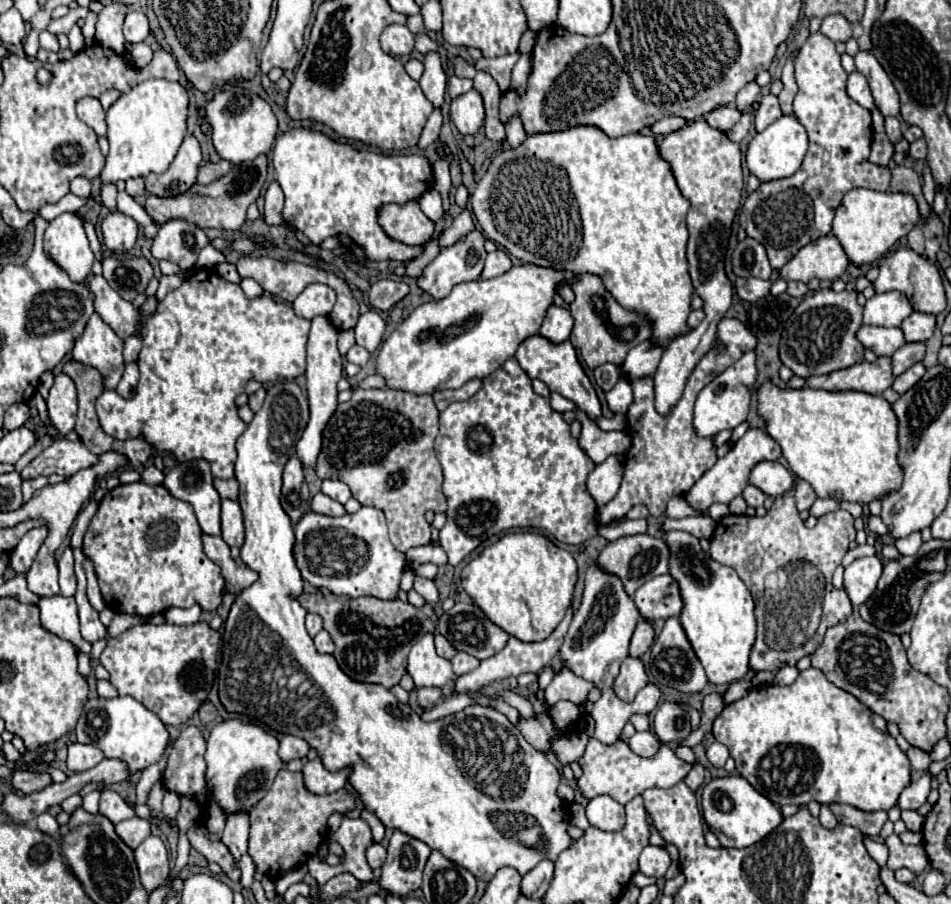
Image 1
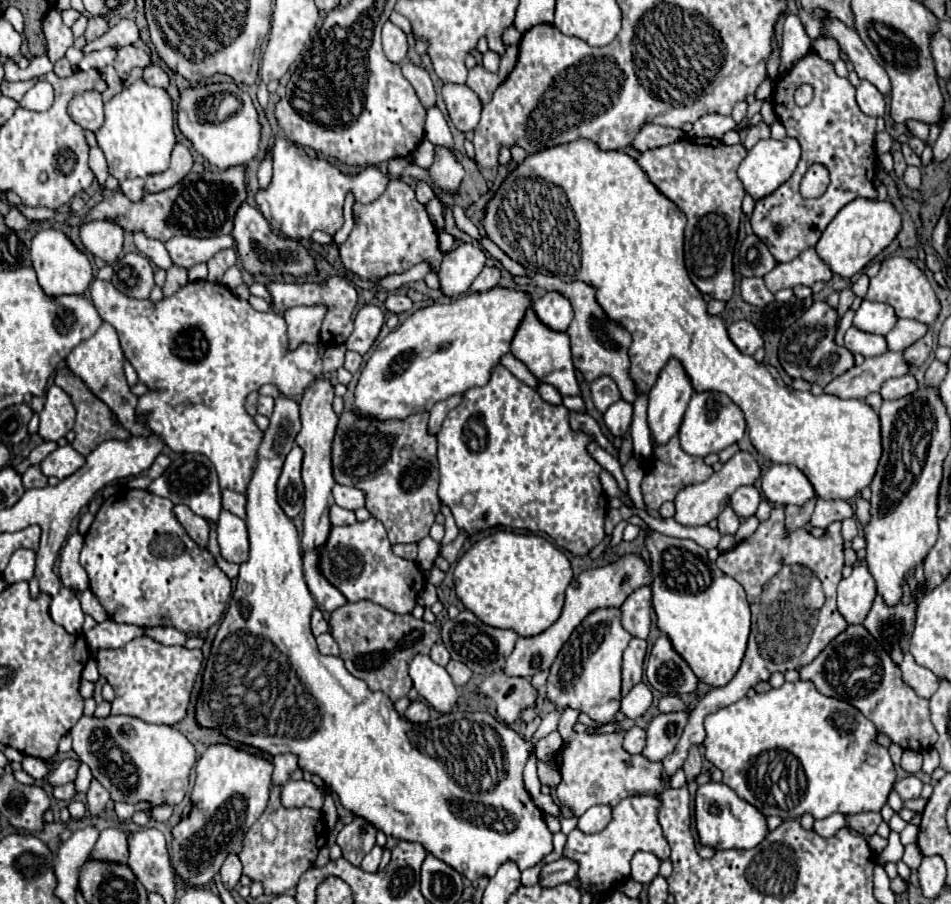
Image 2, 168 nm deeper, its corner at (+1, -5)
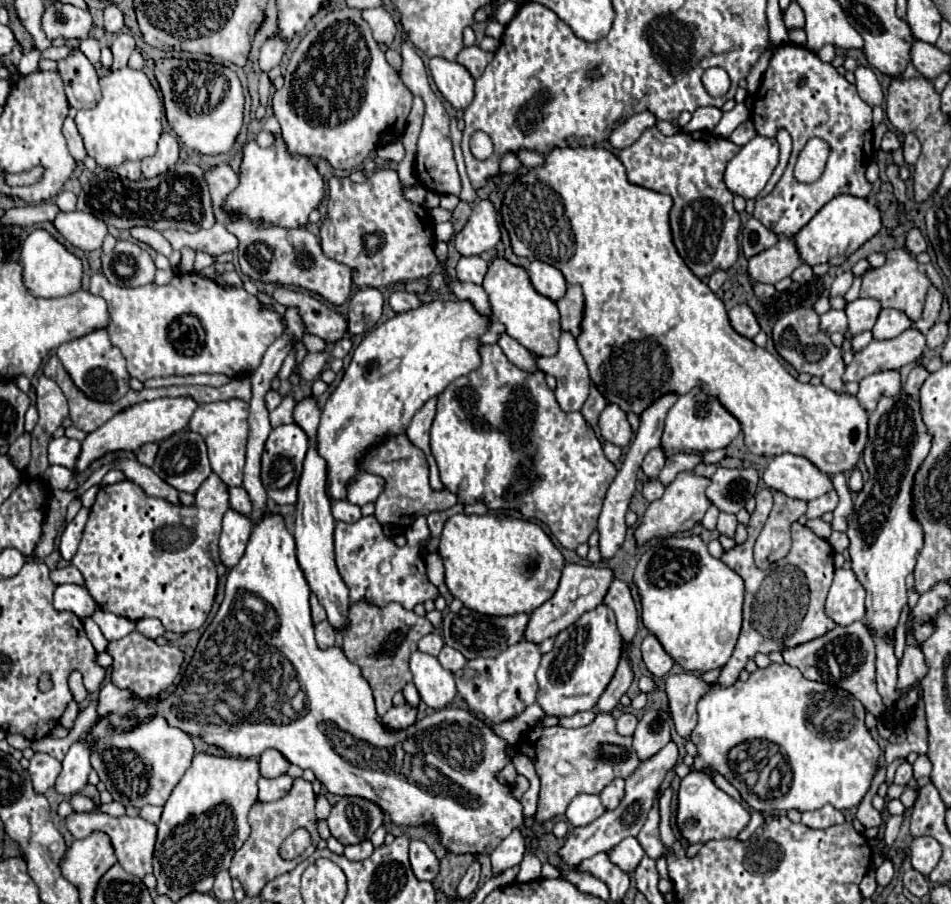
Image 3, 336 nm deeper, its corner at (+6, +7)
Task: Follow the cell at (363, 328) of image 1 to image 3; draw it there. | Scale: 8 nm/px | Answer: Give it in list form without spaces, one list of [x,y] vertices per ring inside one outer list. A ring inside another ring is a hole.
[[[361,288],[349,302],[349,334],[365,334],[369,332],[381,318],[383,296],[377,288]]]

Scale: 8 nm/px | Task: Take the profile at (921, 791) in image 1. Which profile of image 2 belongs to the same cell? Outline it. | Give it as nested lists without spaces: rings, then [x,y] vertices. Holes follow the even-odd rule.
[[[906,776],[894,784],[894,790],[900,794],[902,800],[918,798],[922,792],[922,782],[916,776]]]

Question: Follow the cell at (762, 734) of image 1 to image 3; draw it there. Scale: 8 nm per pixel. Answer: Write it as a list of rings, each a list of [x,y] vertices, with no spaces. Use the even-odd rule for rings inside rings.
[[[771,664],[759,668],[747,682],[737,680],[729,688],[711,686],[697,704],[697,726],[691,740],[699,750],[695,770],[713,768],[721,772],[741,794],[741,798],[759,812],[775,810],[817,810],[825,804],[837,810],[855,808],[871,786],[877,772],[881,748],[865,728],[863,704],[843,688],[807,680],[789,664]]]

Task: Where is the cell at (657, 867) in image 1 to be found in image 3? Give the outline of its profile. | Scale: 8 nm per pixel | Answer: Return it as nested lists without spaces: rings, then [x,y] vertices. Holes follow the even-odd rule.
[[[629,836],[629,838],[621,840],[615,848],[609,850],[611,862],[617,864],[627,874],[637,868],[637,864],[643,860],[643,856],[645,856],[645,850],[635,836]]]

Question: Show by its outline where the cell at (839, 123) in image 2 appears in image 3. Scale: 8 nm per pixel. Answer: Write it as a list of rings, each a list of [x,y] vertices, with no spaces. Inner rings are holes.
[[[783,44],[781,48],[775,48],[769,60],[769,68],[761,78],[761,86],[753,96],[751,120],[757,132],[763,136],[773,136],[779,128],[785,128],[793,138],[793,152],[785,174],[767,196],[755,200],[753,216],[771,232],[791,238],[831,198],[843,192],[853,196],[871,194],[871,184],[865,180],[865,168],[873,160],[871,106],[859,98],[855,86],[847,82],[831,62],[819,60],[815,52],[809,52],[805,46],[797,44]],[[799,78],[807,78],[807,84],[803,88],[797,88]],[[815,136],[829,142],[831,154],[827,168],[817,182],[801,184],[793,178],[793,166],[807,140]]]

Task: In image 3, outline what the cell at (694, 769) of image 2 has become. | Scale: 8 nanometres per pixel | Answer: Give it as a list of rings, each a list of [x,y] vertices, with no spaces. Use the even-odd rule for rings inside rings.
[[[679,674],[679,676],[667,676],[667,696],[669,696],[669,708],[673,716],[673,724],[679,736],[689,738],[697,724],[697,712],[695,706],[703,698],[703,694],[709,690],[709,684],[705,684],[695,674]]]

